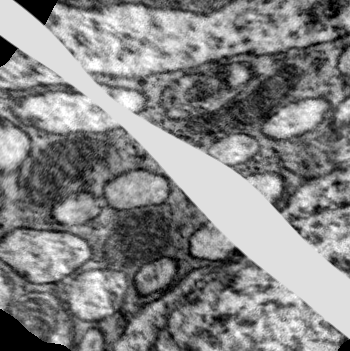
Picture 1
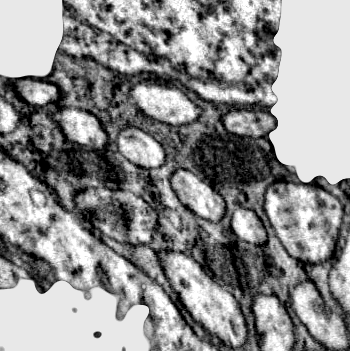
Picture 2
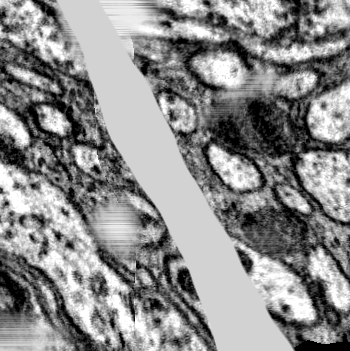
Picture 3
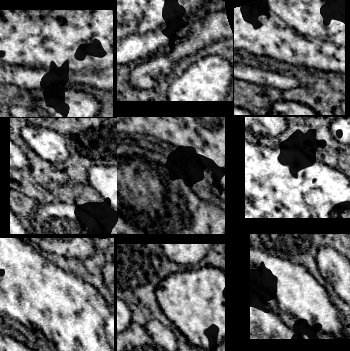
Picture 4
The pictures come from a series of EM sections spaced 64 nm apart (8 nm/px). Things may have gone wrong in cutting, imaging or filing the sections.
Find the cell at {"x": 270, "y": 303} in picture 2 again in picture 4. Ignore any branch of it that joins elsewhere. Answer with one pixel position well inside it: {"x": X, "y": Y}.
{"x": 348, "y": 286}

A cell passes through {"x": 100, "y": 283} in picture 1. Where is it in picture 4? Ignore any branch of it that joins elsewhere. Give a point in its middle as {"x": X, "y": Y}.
{"x": 194, "y": 96}

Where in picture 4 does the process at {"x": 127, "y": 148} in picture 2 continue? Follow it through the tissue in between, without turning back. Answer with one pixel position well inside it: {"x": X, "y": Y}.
{"x": 49, "y": 144}

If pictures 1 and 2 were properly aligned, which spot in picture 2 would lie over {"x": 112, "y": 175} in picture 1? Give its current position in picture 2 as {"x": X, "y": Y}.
{"x": 203, "y": 223}

